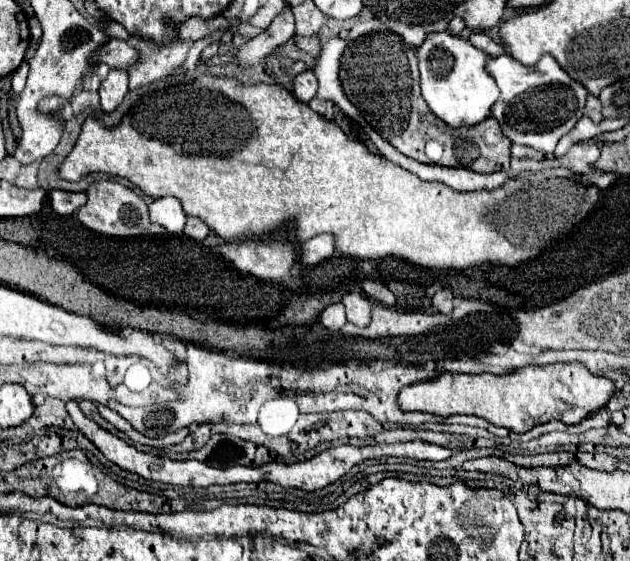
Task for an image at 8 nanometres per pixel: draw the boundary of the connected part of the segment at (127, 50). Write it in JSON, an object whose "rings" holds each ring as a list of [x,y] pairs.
{"rings":[[[110,39],[110,43],[106,47],[102,47],[94,59],[98,63],[106,63],[110,65],[112,69],[126,69],[128,65],[134,65],[136,59],[138,59],[138,53],[126,45],[126,41],[120,41],[120,39]]]}

